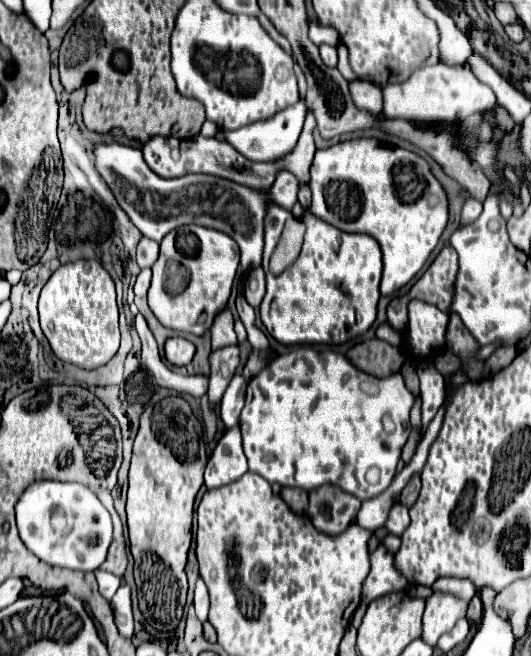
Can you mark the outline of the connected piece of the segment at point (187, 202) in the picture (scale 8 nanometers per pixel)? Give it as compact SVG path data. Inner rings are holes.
M99 144L95 146L95 166L113 190L119 206L127 212L131 222L143 236L161 242L161 238L177 226L199 224L229 234L241 248L241 268L249 272L261 266L264 247L264 218L267 204L274 202L301 218L304 209L297 202L298 180L289 171L277 173L275 182L268 191L255 190L227 178L211 174L185 174L181 178L161 178L145 162L137 148L125 144Z

